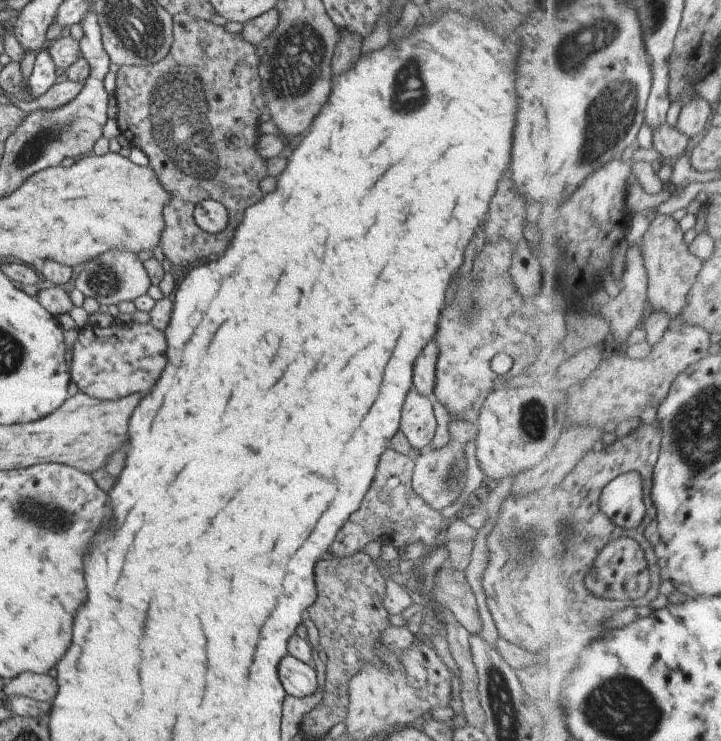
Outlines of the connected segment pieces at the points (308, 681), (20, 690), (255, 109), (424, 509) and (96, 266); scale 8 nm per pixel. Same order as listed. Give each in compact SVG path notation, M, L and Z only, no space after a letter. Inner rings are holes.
M292 656L282 658L278 666L278 676L284 690L296 698L310 696L318 688L316 672L312 670L311 665Z
M23 672L13 679L9 679L4 686L3 693L18 698L34 698L40 702L50 702L56 694L56 680L48 674L32 674Z
M176 14L176 16L173 16L173 41L166 58L148 66L121 66L116 73L115 99L117 100L118 134L122 134L130 144L140 148L148 156L150 168L158 176L158 182L162 184L162 188L166 192L170 192L170 202L164 206L166 228L162 230L160 235L160 248L162 248L165 258L172 262L172 265L186 267L190 266L192 262L200 260L200 258L210 256L210 254L214 254L214 256L222 254L222 250L230 244L230 234L234 234L238 222L242 220L244 210L248 206L252 206L254 202L258 202L258 198L262 198L262 194L264 194L262 188L260 188L260 182L269 177L268 166L266 165L267 160L257 153L256 144L258 144L260 138L260 117L266 110L266 100L262 96L262 82L260 76L258 76L258 64L260 64L260 55L256 52L256 45L244 40L241 33L228 32L223 26L213 24L209 20L202 20L202 18L194 18L191 14ZM204 200L217 200L226 207L229 218L224 231L211 234L196 225L192 213L196 204Z
M386 450L382 454L376 478L368 488L360 508L344 523L344 528L338 532L332 544L334 556L348 558L362 551L371 540L380 542L381 545L389 544L394 549L410 546L414 542L422 542L426 551L432 548L440 528L445 526L446 521L412 488L414 465L415 462L408 455L395 450Z
M114 248L106 254L100 254L98 258L90 260L90 262L84 262L80 268L82 270L78 272L74 286L85 297L94 298L104 308L123 301L134 302L138 296L146 294L151 285L150 277L146 274L143 263L138 260L138 255L130 252L130 250Z

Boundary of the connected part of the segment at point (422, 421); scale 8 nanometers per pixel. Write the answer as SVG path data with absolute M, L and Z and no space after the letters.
M412 388L402 410L402 432L406 440L416 450L427 450L431 447L436 431L437 420L430 397L418 394Z

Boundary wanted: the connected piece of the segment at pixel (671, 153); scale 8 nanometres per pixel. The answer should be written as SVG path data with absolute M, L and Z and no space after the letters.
M668 123L654 128L653 146L661 155L661 161L677 161L691 151L694 141L679 129Z

